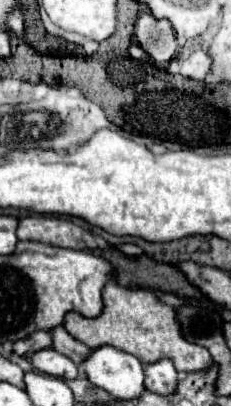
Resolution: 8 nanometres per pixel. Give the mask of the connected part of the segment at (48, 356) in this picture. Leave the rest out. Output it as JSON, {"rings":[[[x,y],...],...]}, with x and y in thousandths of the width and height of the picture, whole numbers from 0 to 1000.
{"rings":[[[199,857],[199,862],[173,862],[173,867],[139,872],[139,897],[182,921],[277,931],[277,936],[329,931],[329,911],[338,911],[338,901],[320,892],[303,892],[303,882],[242,867],[234,857]]]}

